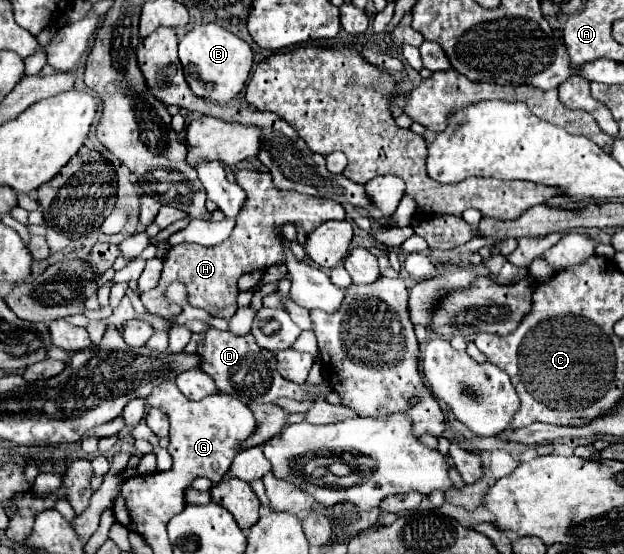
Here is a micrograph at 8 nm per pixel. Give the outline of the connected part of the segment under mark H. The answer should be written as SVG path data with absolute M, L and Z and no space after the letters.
M235 172L237 184L247 192L247 202L237 214L237 224L231 236L211 248L195 243L183 242L173 246L163 260L161 280L155 288L141 294L141 302L147 312L169 318L173 316L173 304L165 298L165 290L171 282L181 282L187 288L187 302L195 308L209 312L211 316L219 316L229 320L237 310L237 280L241 274L255 272L261 266L271 266L275 262L283 262L283 246L277 240L273 228L281 228L285 222L295 224L295 228L305 228L307 234L313 232L319 224L327 220L343 220L347 218L341 204L317 196L307 196L299 192L283 192L273 186L269 172Z

